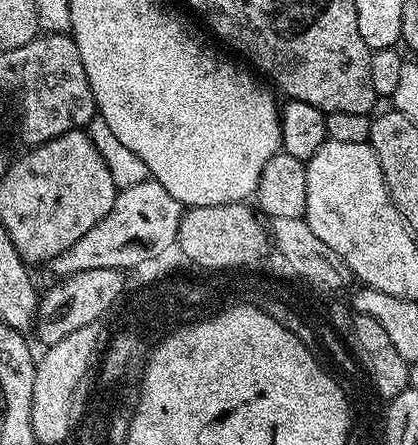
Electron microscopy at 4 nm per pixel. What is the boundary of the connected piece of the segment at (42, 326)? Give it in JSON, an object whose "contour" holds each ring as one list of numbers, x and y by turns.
{"contour":[[116,267,88,269,84,273,59,278,55,287,43,290,38,300,38,317,33,325,42,345,51,347,56,345,56,341,68,337,68,333,84,329,84,325,98,323,101,315,121,297,126,287,126,279,122,275,125,274]]}

